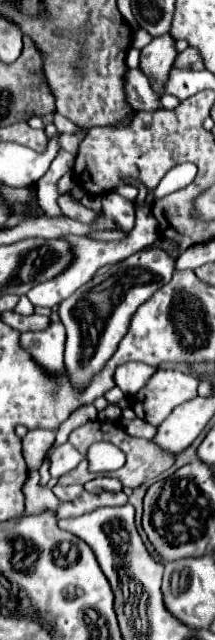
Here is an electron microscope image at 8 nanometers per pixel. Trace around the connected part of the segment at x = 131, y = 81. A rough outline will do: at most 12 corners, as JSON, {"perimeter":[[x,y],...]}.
{"perimeter":[[139,51],[127,53],[125,101],[133,111],[155,111],[159,99],[137,67]]}

